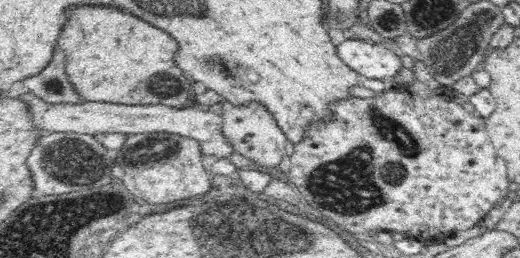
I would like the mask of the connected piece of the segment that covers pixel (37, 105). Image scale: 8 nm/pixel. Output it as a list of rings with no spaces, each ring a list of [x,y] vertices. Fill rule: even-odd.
[[[27,92],[19,97],[19,100],[27,103],[27,108],[30,111],[30,117],[33,126],[39,131],[44,133],[49,132],[61,132],[61,133],[79,133],[89,134],[96,136],[98,133],[175,133],[181,135],[181,137],[191,137],[191,139],[197,140],[203,152],[205,154],[222,156],[224,162],[227,162],[227,157],[235,154],[232,143],[227,142],[227,139],[222,134],[223,118],[217,113],[211,113],[211,111],[200,111],[195,108],[172,108],[163,104],[116,104],[116,103],[103,103],[103,102],[87,102],[85,100],[77,103],[47,103],[40,97],[33,94],[33,92]]]

